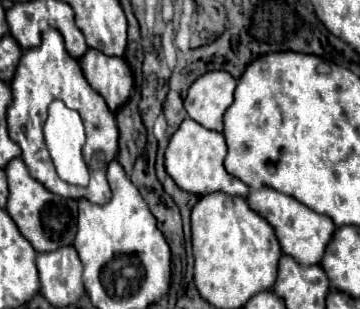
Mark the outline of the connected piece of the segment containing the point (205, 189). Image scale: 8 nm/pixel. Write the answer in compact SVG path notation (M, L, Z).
M191 118L183 120L179 130L171 136L169 146L165 150L165 172L173 178L173 182L195 196L207 196L213 192L225 192L233 196L247 196L249 186L239 178L227 174L223 160L227 156L227 144L223 134L203 128L201 124L193 122Z

